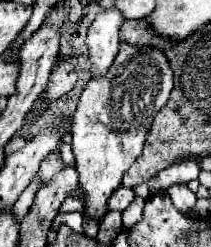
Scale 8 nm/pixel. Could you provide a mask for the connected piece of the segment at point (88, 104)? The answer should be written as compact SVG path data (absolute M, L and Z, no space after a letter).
M120 44L120 52L106 76L88 82L72 118L72 150L88 218L102 220L108 214L110 196L118 190L126 170L142 154L148 128L170 92L172 70L164 54L128 44Z

